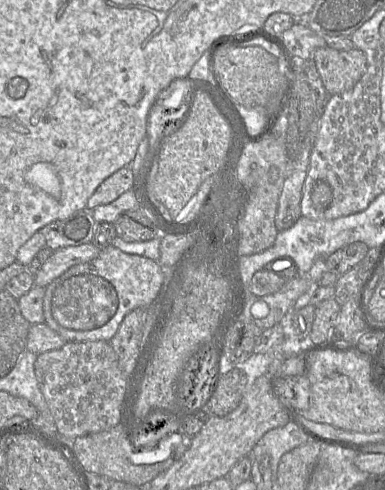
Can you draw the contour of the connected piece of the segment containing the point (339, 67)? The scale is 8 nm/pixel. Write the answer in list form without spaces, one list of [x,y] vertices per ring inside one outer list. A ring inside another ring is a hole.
[[[325,46],[314,52],[312,60],[329,95],[352,89],[367,70],[366,56],[357,48],[339,51]]]

